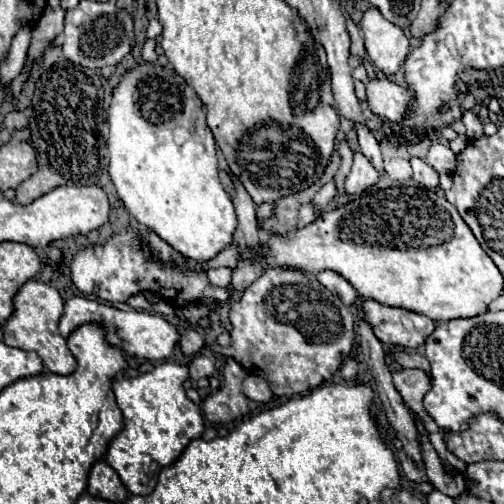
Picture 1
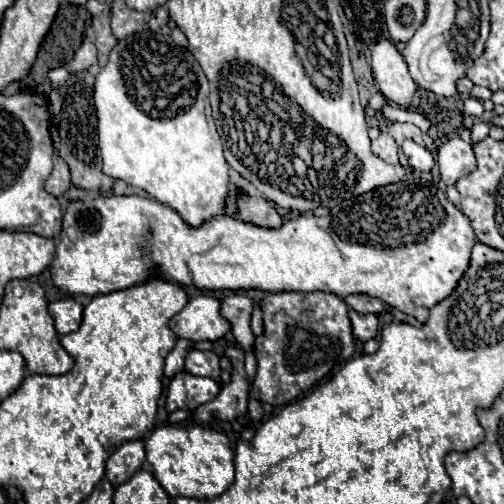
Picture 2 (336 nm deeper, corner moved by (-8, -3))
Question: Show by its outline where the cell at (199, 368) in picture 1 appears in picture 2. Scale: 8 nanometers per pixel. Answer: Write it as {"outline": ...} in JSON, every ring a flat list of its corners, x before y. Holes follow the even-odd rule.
{"outline":[[188,351,186,355,186,371,192,375,206,375,206,377,218,377,218,357,212,351]]}

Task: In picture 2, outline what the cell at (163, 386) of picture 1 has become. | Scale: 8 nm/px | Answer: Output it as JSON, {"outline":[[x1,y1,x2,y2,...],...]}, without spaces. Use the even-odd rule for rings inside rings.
{"outline":[[200,423,188,425,162,425,144,439,146,459,154,465,152,473,162,489,174,497,214,499,222,495,234,481,234,451,224,433,204,427]]}

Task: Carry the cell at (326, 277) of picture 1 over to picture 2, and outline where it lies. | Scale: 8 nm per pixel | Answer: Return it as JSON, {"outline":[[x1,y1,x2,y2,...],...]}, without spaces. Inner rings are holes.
{"outline":[[348,295,344,297,344,301,348,307,352,307,358,313,378,313,380,315,382,311,386,311,384,303,370,295]]}

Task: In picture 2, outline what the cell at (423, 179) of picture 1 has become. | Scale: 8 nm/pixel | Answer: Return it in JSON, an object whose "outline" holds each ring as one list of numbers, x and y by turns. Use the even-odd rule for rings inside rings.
{"outline":[[404,141,402,151,404,151,404,155,406,155,406,159,408,159,408,163,412,165,414,171,426,171,426,173,432,171,434,157,426,147,422,147,414,141]]}

